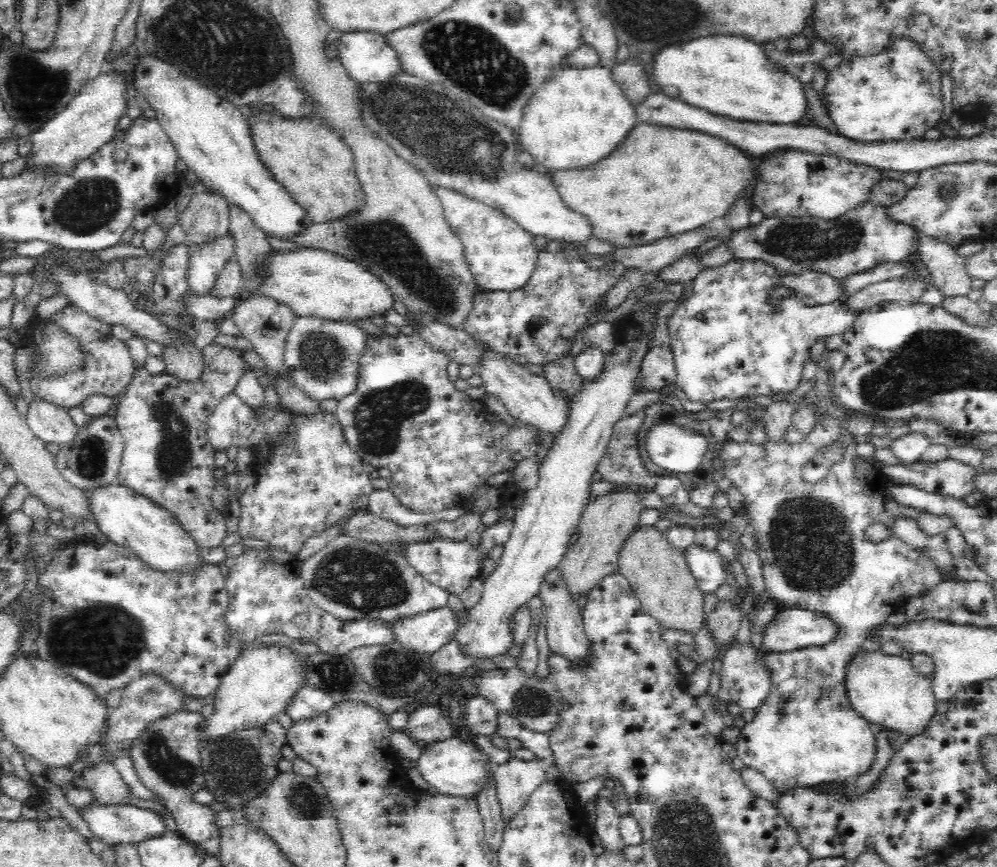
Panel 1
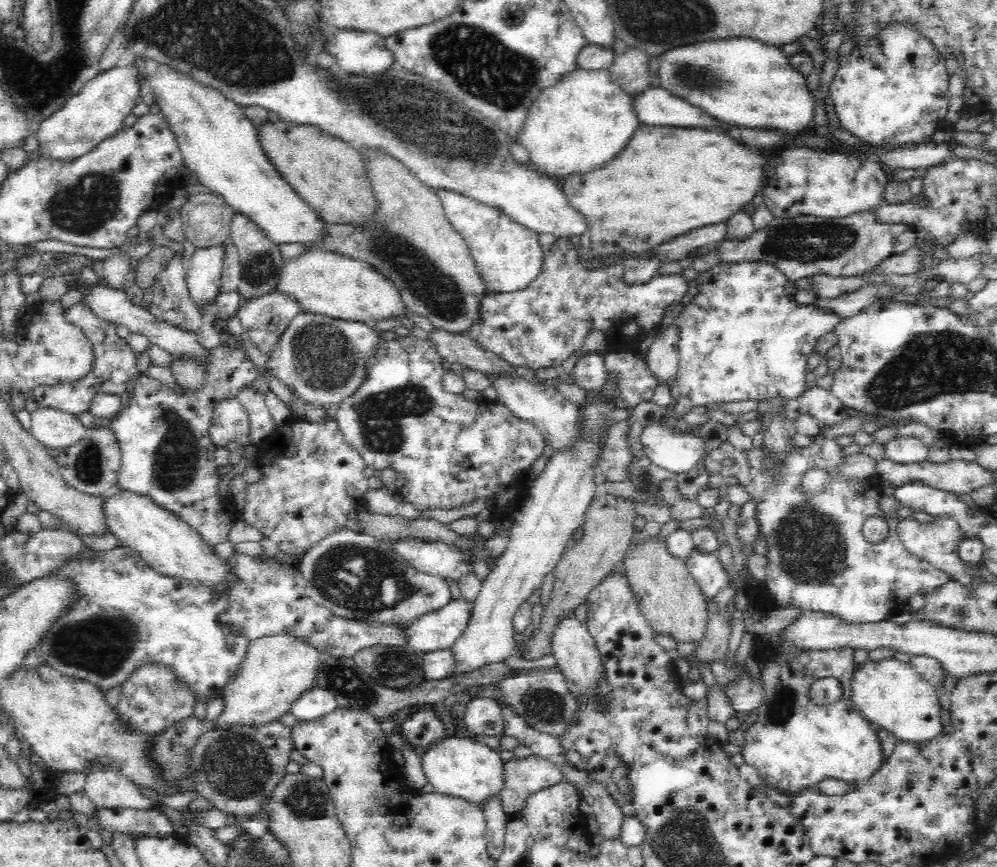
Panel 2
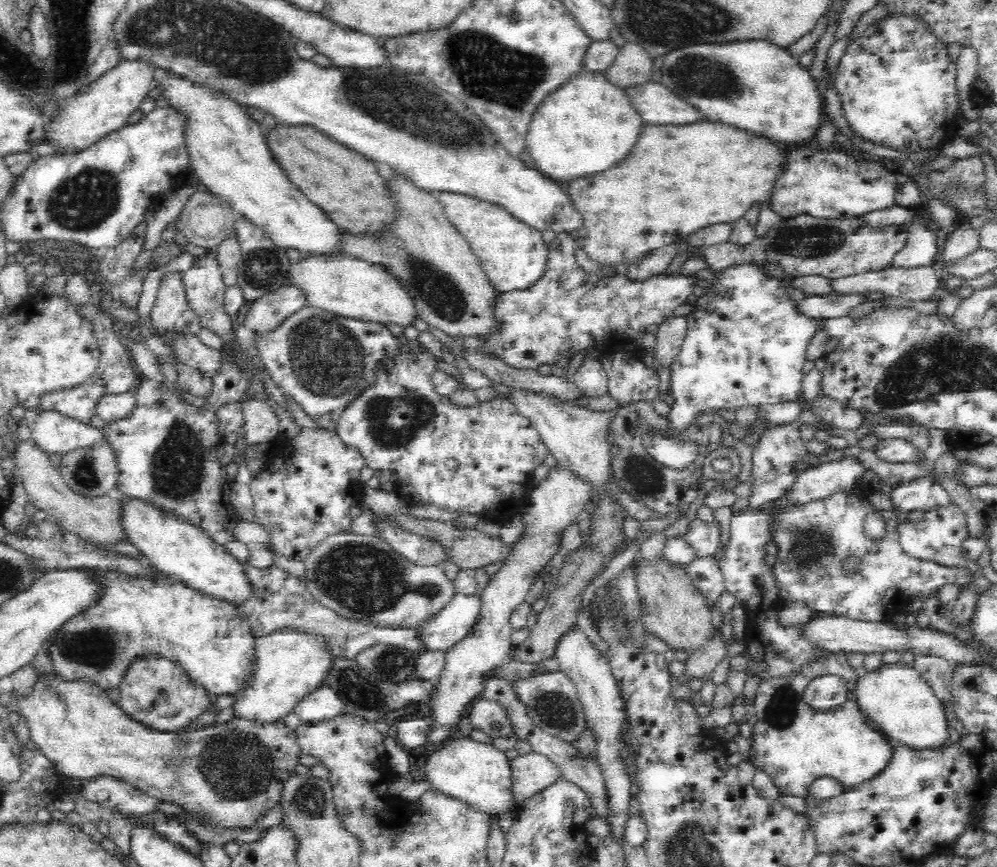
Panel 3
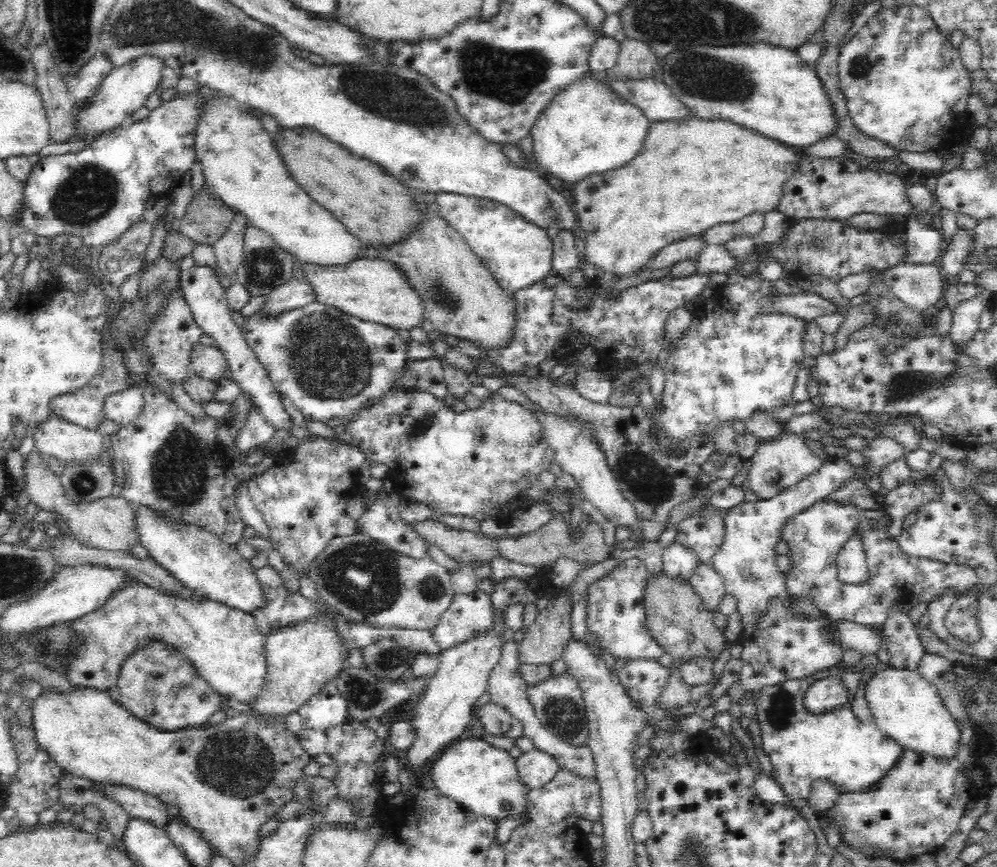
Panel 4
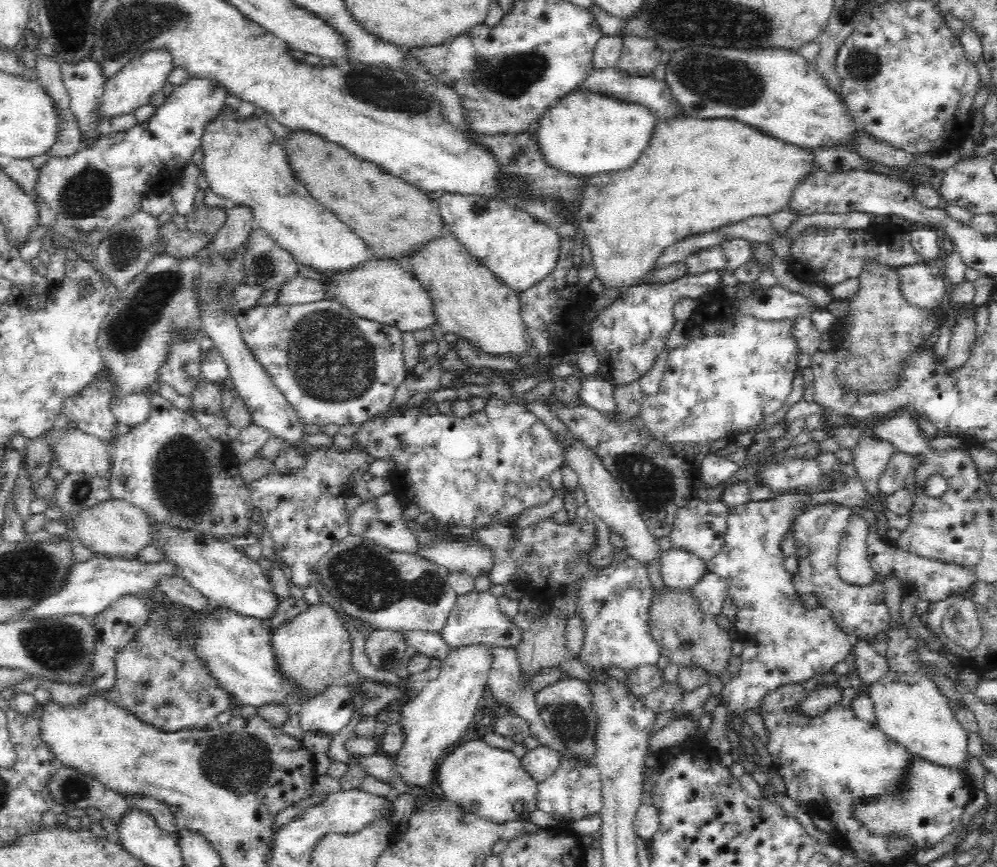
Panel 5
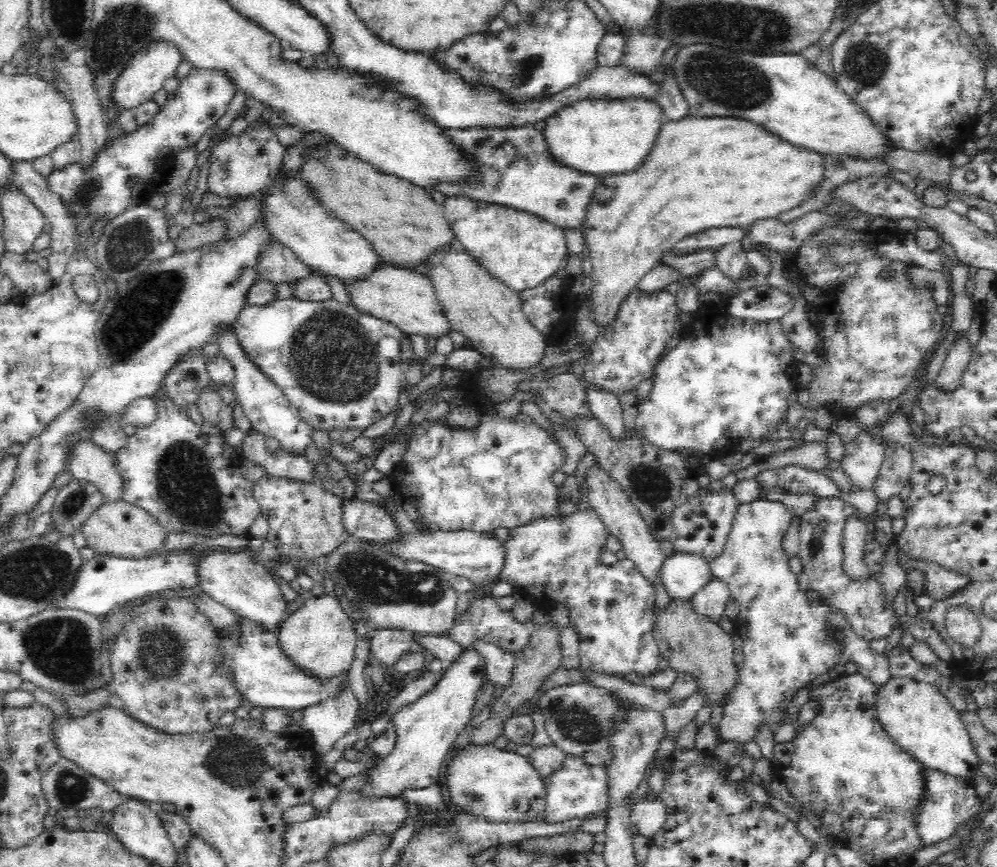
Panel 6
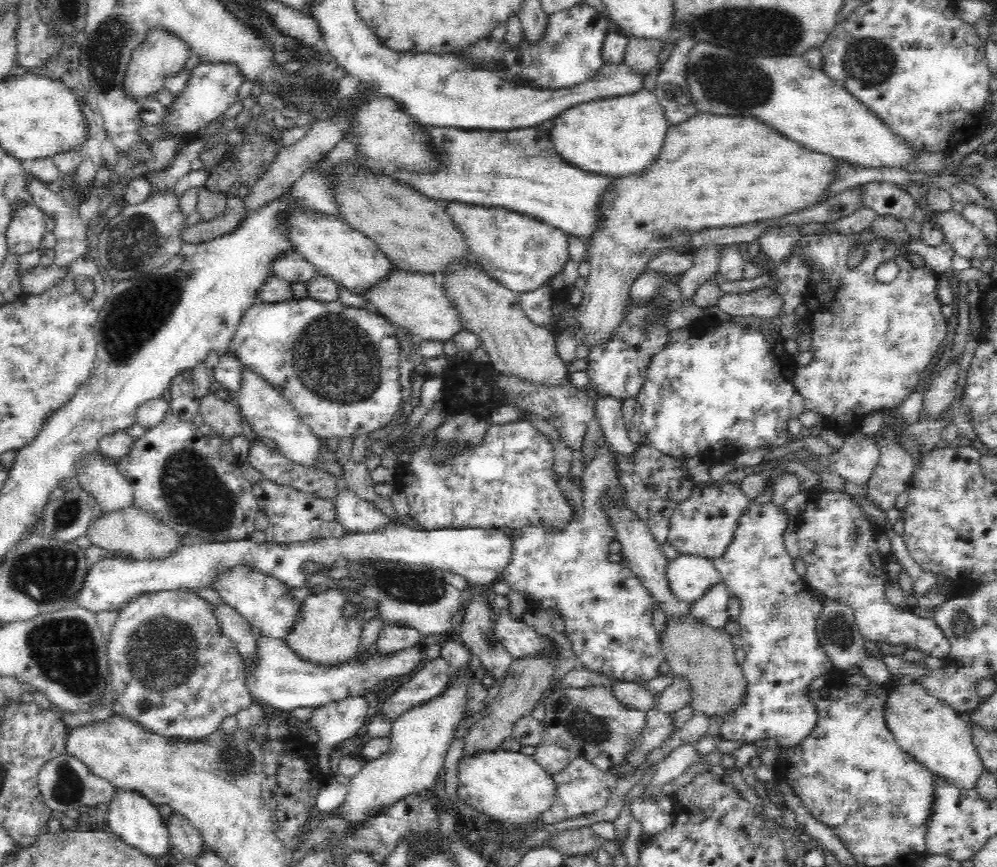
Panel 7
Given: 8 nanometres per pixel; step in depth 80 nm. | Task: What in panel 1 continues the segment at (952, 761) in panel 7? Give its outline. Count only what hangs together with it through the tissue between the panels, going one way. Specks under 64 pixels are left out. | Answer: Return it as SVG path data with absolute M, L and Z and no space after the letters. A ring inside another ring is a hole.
M860 652L849 665L846 692L850 706L875 729L922 737L931 728L936 716L936 697L930 679L917 674L911 662L899 656L875 652Z

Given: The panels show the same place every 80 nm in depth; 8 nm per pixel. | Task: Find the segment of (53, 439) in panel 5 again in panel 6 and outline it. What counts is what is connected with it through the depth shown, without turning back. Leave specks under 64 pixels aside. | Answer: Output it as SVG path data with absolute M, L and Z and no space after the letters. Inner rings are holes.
M93 441L72 446L67 470L75 481L95 486L103 504L114 504L124 498L124 481L116 472L113 455L105 453Z

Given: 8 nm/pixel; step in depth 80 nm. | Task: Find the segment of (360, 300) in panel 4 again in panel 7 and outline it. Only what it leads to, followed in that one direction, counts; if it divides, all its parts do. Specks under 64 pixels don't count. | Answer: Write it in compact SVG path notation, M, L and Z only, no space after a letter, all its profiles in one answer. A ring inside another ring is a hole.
M395 269L386 280L378 282L378 285L362 298L375 306L375 312L384 316L391 324L406 328L412 335L420 336L423 341L448 342L466 328L458 303L446 294L444 286L436 283L429 274Z

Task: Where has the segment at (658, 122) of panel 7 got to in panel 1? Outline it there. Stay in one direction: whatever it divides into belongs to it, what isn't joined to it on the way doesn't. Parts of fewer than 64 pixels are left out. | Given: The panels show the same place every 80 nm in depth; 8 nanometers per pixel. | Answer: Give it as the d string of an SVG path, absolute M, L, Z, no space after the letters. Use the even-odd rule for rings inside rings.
M600 66L588 69L567 69L554 72L546 84L540 86L527 108L518 128L520 145L533 158L536 168L546 170L545 174L568 172L578 168L590 168L614 152L622 140L629 136L636 122L635 105L624 95L623 90L614 82L611 69Z

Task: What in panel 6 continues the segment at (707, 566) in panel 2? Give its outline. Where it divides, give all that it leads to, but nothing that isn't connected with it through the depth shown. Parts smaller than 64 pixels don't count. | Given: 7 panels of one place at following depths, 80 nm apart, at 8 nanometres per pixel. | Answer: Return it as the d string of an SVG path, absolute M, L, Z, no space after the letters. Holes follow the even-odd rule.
M716 579L701 588L701 590L690 600L692 611L705 617L708 621L718 625L725 616L725 608L731 598L728 586Z

